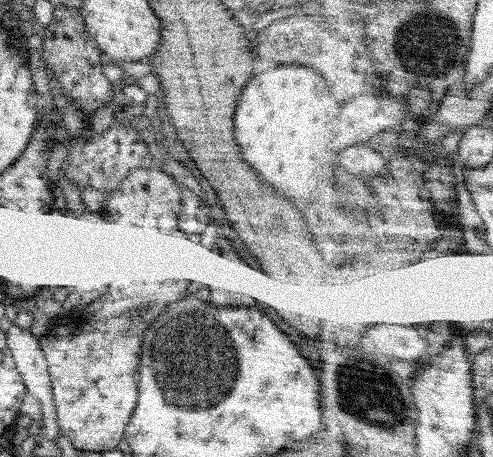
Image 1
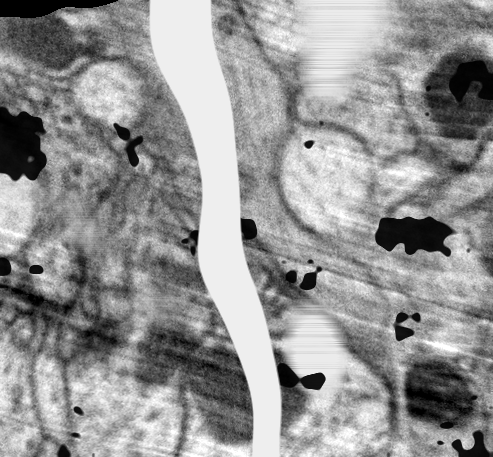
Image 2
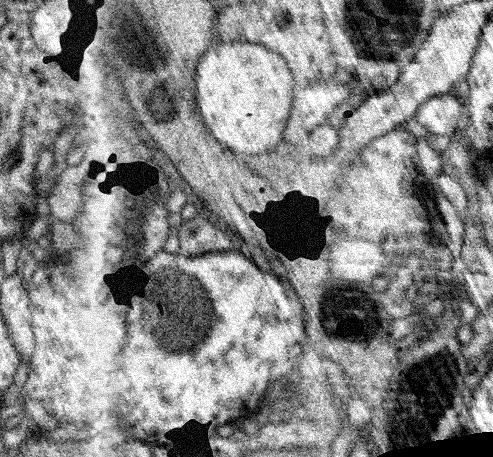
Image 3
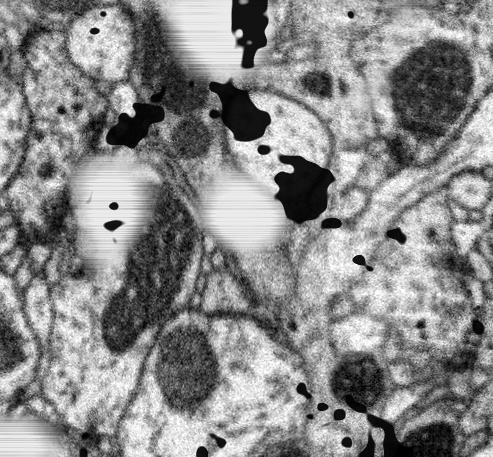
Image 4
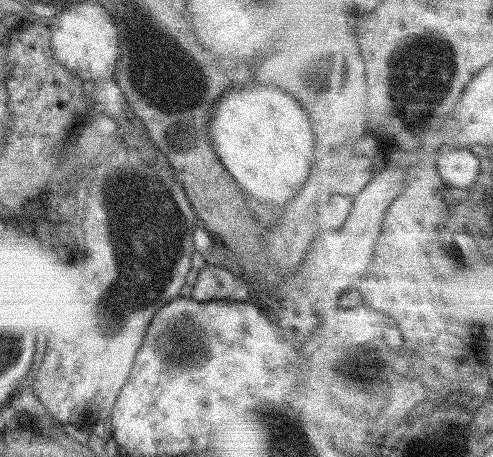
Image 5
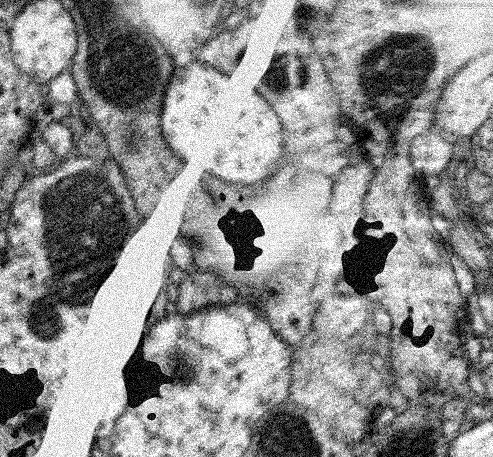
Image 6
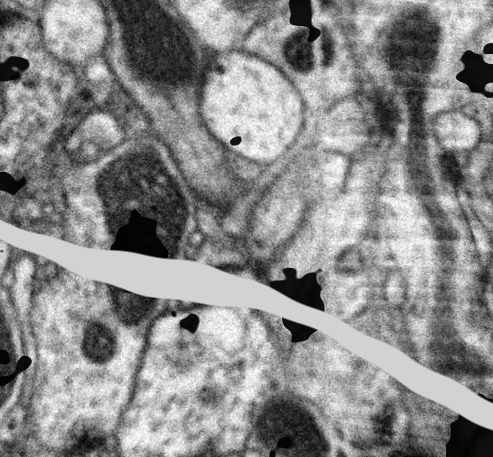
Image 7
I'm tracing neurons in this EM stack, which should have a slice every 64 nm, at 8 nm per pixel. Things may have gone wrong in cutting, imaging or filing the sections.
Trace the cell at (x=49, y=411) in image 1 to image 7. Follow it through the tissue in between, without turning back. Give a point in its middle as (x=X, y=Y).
(x=23, y=269)

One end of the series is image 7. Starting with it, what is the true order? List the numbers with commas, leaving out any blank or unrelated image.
7, 6, 5, 4, 3, 2, 1

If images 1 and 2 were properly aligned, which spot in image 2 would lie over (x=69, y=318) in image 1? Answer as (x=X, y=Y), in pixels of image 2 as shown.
(x=100, y=341)

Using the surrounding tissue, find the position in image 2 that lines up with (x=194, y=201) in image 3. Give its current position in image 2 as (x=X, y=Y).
(x=278, y=278)

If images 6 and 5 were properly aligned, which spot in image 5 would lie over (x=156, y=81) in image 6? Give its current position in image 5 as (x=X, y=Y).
(x=204, y=94)

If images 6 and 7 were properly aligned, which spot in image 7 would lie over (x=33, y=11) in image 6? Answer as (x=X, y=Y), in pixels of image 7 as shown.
(x=63, y=1)

